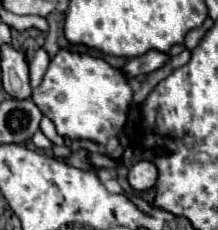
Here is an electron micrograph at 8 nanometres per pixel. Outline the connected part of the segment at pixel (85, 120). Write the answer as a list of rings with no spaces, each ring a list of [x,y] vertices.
[[[65,49],[51,59],[41,85],[33,89],[35,105],[55,123],[59,135],[67,139],[91,139],[101,145],[123,129],[131,97],[133,91],[117,69],[107,65],[103,59]]]

